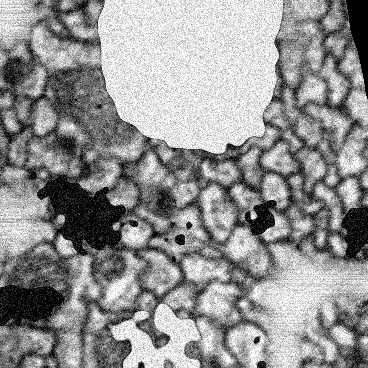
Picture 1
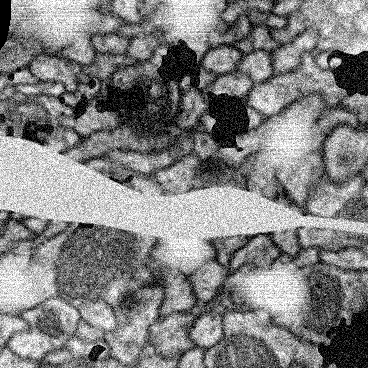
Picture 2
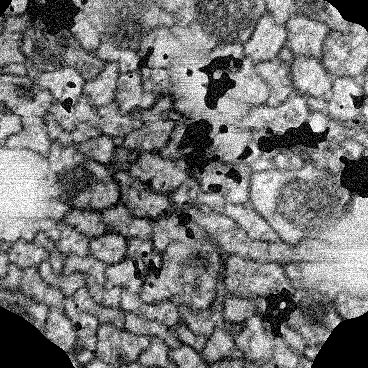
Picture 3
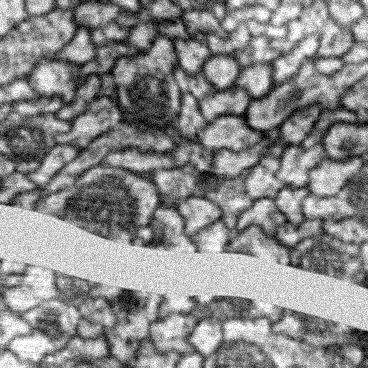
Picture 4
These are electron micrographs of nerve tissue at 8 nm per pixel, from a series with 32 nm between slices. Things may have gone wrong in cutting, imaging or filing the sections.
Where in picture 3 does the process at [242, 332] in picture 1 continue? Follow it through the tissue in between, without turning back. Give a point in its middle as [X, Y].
[27, 100]

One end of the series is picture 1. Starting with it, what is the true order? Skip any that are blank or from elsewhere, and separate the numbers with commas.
1, 2, 4, 3

